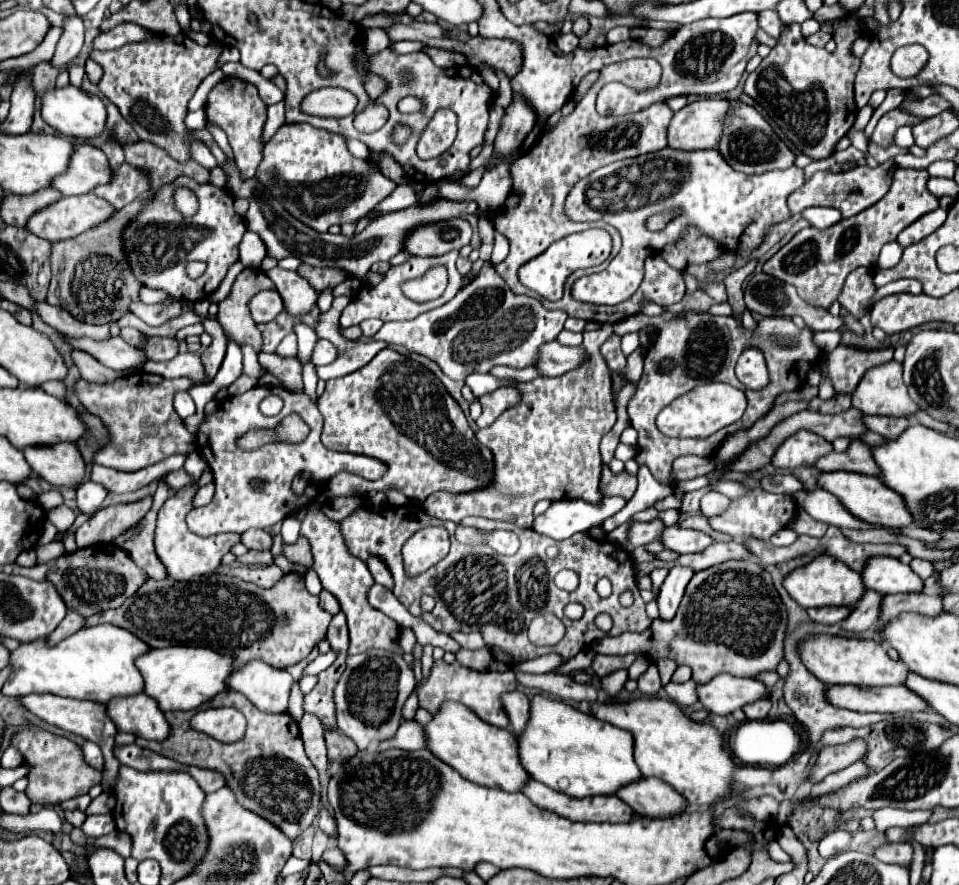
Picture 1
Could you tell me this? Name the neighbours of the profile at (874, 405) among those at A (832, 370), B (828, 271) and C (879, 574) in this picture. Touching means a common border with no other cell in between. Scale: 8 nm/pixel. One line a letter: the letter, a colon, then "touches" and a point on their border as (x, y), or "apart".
A: touches (866, 371)
B: apart
C: apart

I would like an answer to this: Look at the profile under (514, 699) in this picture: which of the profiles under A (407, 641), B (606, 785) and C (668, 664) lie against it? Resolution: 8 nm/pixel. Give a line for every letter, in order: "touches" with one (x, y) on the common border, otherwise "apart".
A: apart
B: touches (527, 718)
C: apart

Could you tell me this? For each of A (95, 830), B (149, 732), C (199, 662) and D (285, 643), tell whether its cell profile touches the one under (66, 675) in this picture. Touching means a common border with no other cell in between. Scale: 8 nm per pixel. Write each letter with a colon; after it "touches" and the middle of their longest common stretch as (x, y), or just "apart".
A: apart
B: touches (122, 696)
C: touches (139, 670)
D: touches (121, 627)

